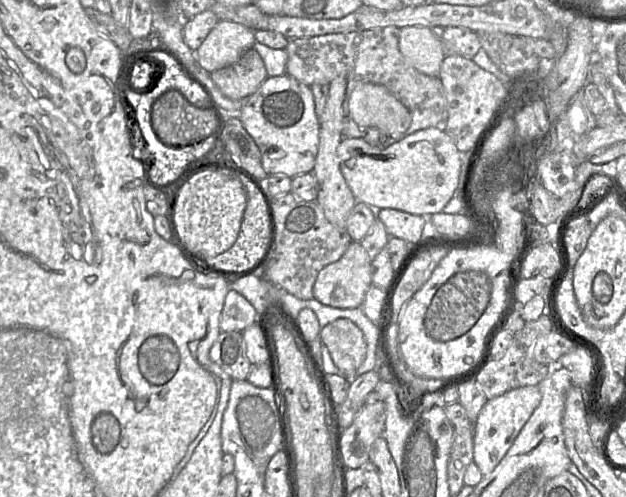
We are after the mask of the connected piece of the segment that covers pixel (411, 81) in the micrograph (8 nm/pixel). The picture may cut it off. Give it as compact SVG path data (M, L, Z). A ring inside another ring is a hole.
M386 26L334 33L321 36L289 39L286 47L286 74L300 83L311 86L314 83L330 84L338 76L346 76L347 86L342 104L343 138L363 138L366 143L378 148L386 148L394 142L429 127L445 130L447 124L447 102L444 88L438 76L429 76L417 71L404 58L399 50L399 31L395 26ZM359 82L371 82L385 86L410 111L411 124L400 137L391 137L373 127L360 127L350 117L348 100Z

